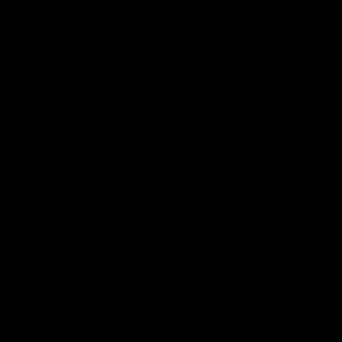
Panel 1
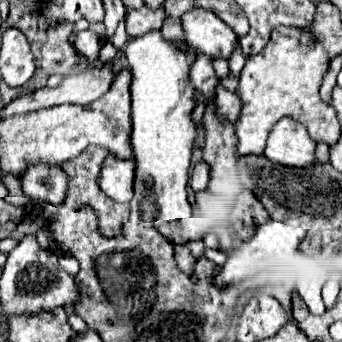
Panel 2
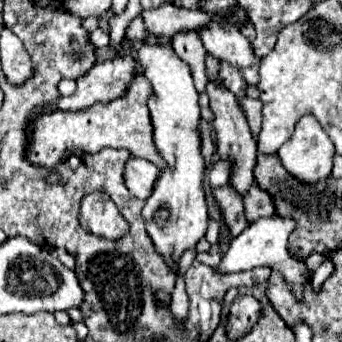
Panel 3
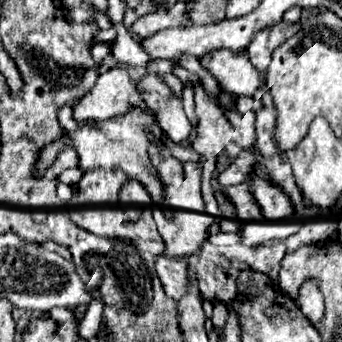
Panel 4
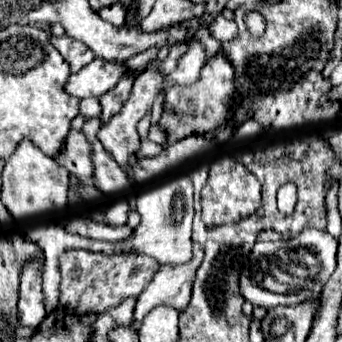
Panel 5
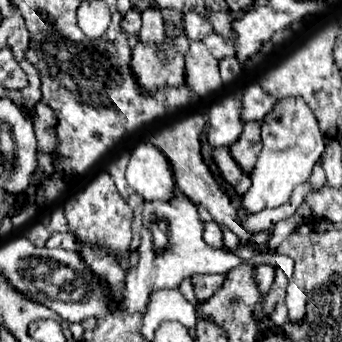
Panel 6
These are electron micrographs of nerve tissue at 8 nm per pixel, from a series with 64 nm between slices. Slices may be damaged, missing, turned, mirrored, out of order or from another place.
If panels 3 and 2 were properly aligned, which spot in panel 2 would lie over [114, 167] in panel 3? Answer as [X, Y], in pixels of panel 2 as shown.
[98, 169]

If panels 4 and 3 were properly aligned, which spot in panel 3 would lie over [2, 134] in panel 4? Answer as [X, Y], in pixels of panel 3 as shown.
[7, 109]

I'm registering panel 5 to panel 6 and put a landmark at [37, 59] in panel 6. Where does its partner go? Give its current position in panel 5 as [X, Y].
[326, 52]

